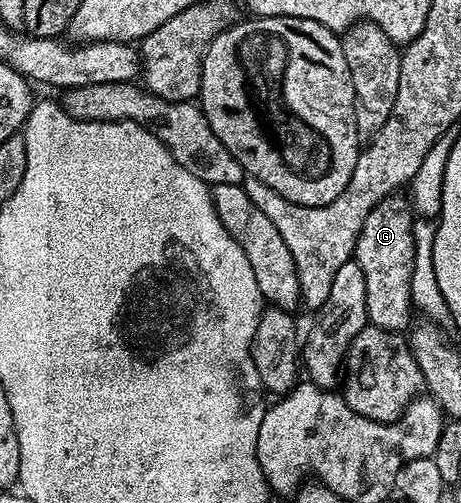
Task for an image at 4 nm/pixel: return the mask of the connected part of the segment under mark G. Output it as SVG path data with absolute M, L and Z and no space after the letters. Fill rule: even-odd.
M394 193L389 198L379 201L379 205L375 205L375 209L371 209L371 213L367 213L367 221L363 221L363 229L359 233L357 244L353 246L353 259L359 265L365 282L365 318L372 326L381 331L401 333L410 326L409 307L414 306L411 297L411 269L414 261L414 218L408 198Z

